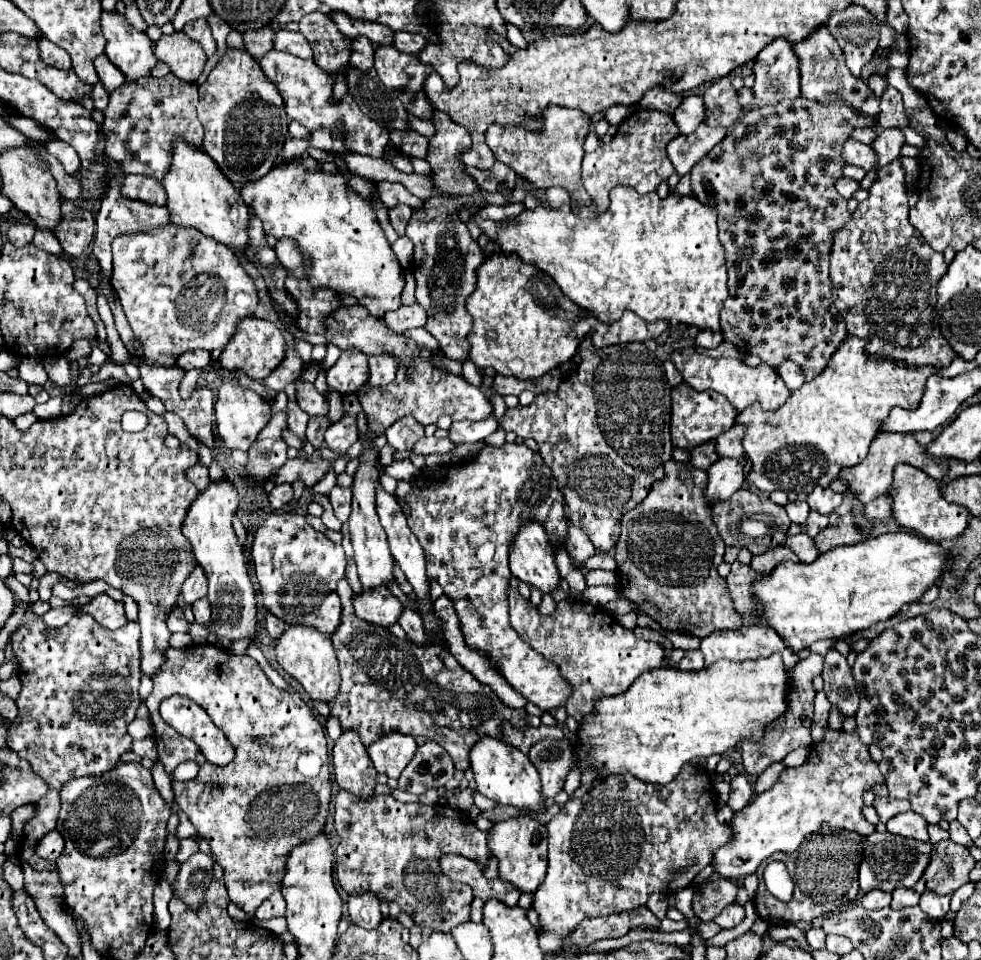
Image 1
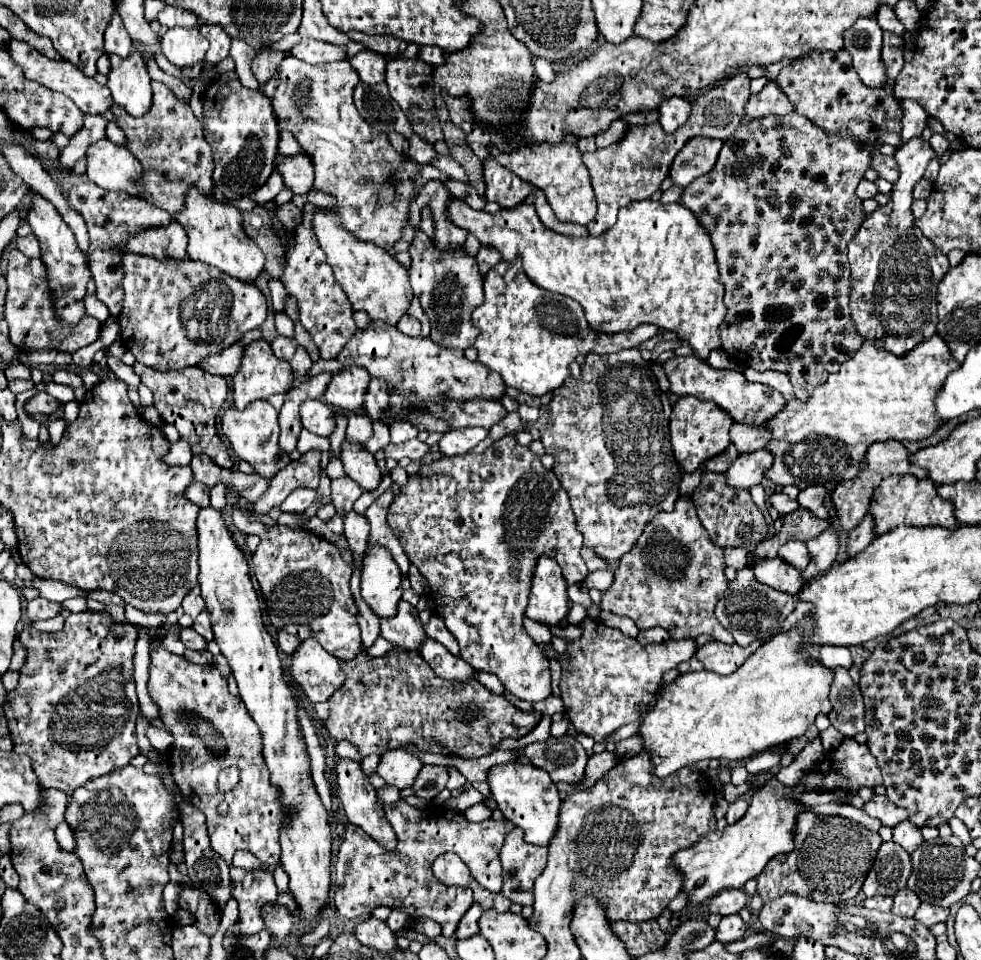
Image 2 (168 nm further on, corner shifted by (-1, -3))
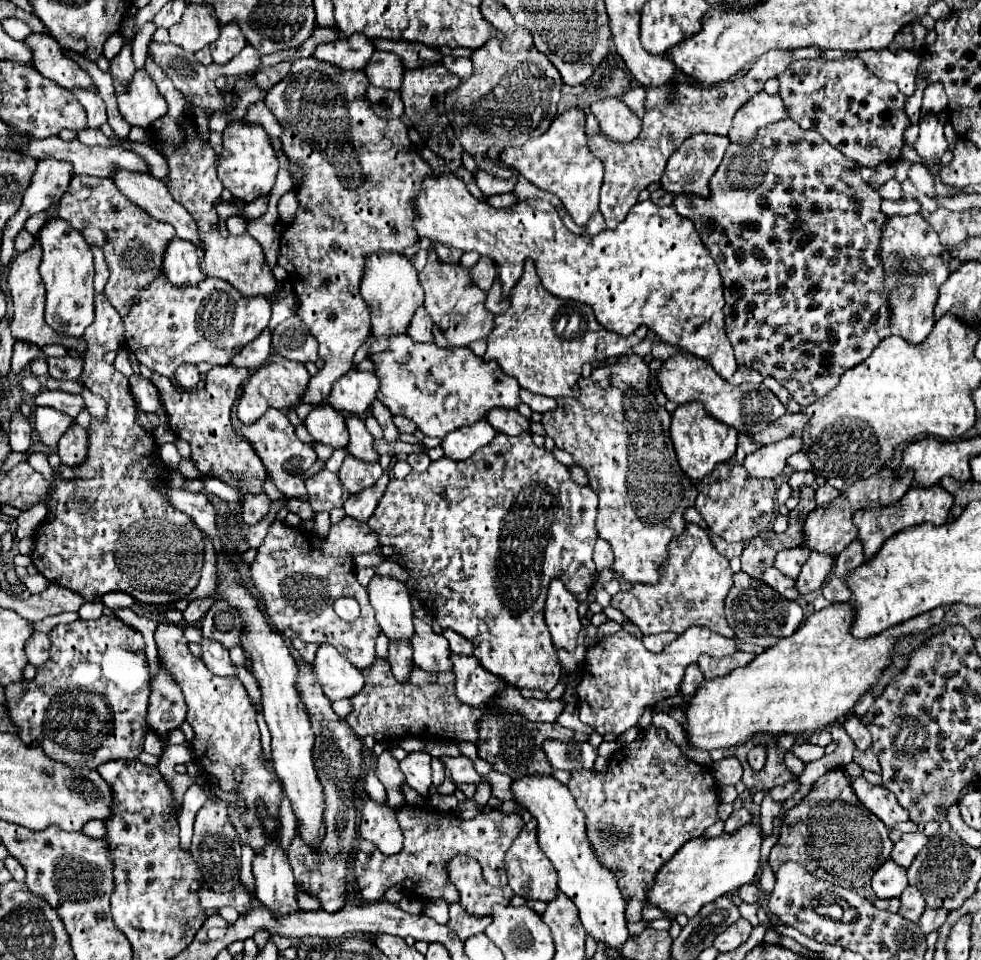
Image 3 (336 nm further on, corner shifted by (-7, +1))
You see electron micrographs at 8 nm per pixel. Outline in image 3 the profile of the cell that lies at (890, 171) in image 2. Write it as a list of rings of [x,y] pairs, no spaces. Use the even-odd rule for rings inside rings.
[[[914,163],[914,165],[910,167],[910,171],[908,171],[908,179],[910,179],[912,185],[914,185],[918,191],[922,191],[924,195],[928,195],[928,197],[934,195],[934,183],[932,183],[930,171],[928,171],[924,165]]]

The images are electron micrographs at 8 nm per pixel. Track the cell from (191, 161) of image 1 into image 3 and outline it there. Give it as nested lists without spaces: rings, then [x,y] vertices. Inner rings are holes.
[[[216,223],[216,225],[212,225],[212,229],[208,233],[200,233],[200,241],[204,247],[204,259],[202,259],[204,275],[214,275],[214,277],[226,279],[230,285],[234,285],[246,297],[256,297],[256,295],[268,297],[270,295],[270,291],[276,285],[276,279],[274,279],[270,265],[266,263],[260,243],[252,235],[244,233],[244,235],[224,237],[220,231],[220,225]]]

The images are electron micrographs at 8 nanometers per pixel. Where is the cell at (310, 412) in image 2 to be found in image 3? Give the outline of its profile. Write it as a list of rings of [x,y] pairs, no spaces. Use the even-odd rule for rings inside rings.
[[[322,403],[314,407],[306,417],[306,429],[318,443],[328,443],[330,447],[346,447],[348,441],[348,429],[346,429],[346,417],[332,409],[330,405]]]

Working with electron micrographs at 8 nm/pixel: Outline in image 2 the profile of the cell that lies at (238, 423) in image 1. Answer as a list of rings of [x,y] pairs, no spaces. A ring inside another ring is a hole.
[[[256,401],[248,405],[244,411],[238,409],[228,409],[226,415],[222,417],[222,431],[228,437],[234,453],[242,459],[248,461],[258,475],[264,479],[272,479],[282,467],[286,467],[292,459],[288,453],[284,453],[278,445],[278,411],[266,403],[266,401]]]

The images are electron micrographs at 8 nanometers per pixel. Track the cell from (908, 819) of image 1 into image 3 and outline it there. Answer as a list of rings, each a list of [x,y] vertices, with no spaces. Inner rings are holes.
[[[918,831],[904,833],[892,849],[892,859],[898,861],[898,865],[904,865],[908,869],[910,861],[916,857],[916,853],[922,849],[922,845],[926,845],[926,841],[928,841],[928,837]]]

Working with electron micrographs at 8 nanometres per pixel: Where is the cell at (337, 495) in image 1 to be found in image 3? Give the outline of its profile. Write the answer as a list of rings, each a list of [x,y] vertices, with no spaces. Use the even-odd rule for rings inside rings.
[[[346,455],[344,463],[338,471],[338,477],[350,493],[360,493],[360,491],[372,487],[380,479],[382,473],[384,471],[380,465],[362,465],[362,461],[354,461],[354,457]]]

